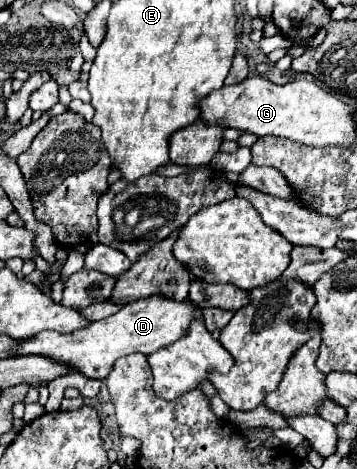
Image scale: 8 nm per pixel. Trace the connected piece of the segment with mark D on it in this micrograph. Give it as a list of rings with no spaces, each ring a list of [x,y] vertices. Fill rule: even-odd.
[[[144,297],[134,303],[124,305],[112,317],[94,321],[88,329],[78,329],[68,335],[56,333],[56,331],[44,331],[44,333],[38,333],[36,337],[24,339],[18,353],[20,355],[28,355],[28,353],[48,355],[56,361],[68,361],[90,379],[106,379],[118,357],[124,357],[130,353],[150,355],[158,351],[160,347],[184,337],[198,309],[200,307],[192,305],[190,299],[170,301],[168,297]]]

